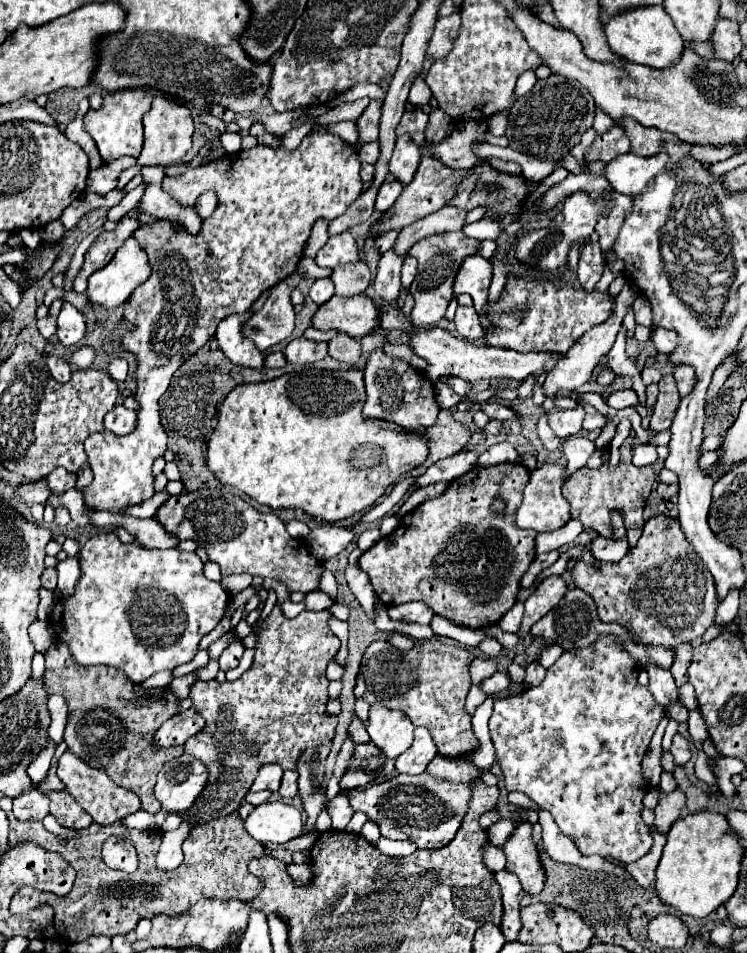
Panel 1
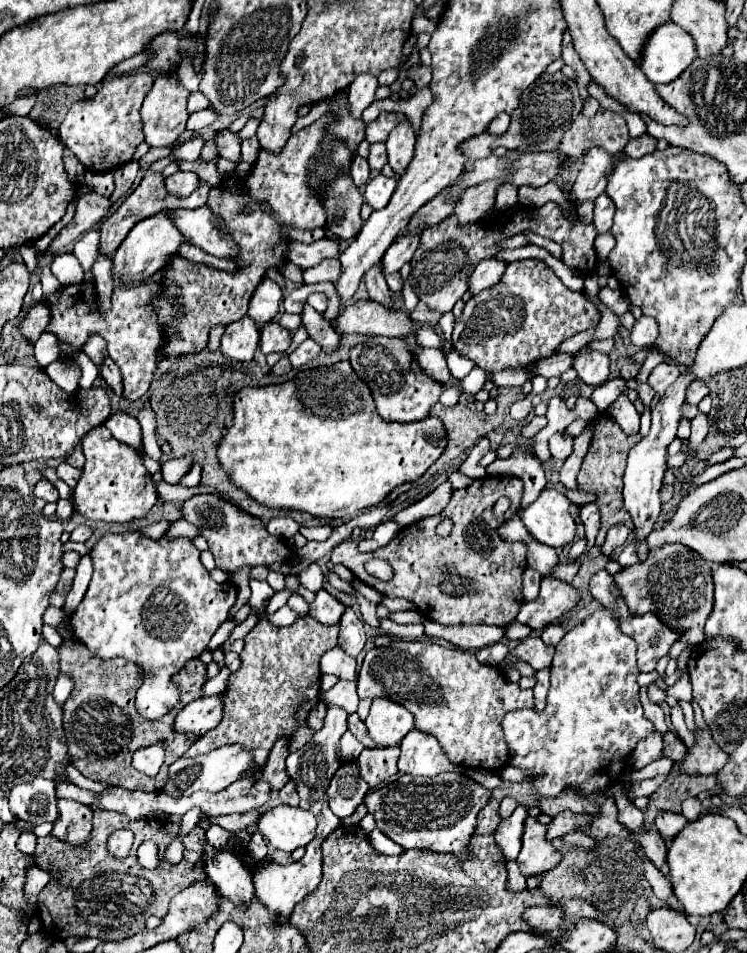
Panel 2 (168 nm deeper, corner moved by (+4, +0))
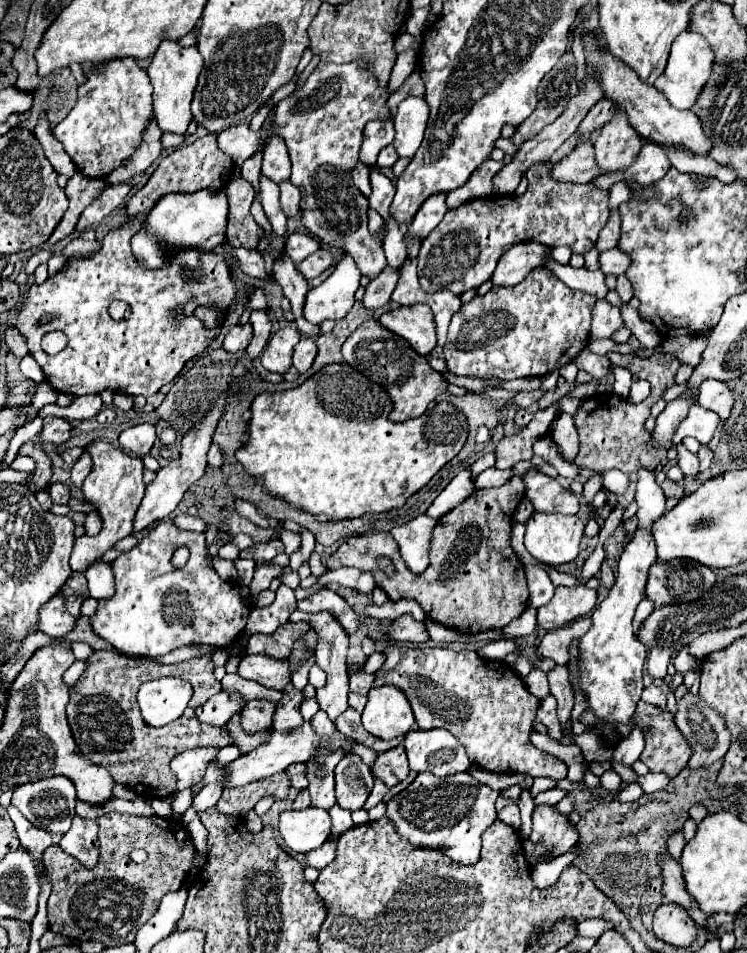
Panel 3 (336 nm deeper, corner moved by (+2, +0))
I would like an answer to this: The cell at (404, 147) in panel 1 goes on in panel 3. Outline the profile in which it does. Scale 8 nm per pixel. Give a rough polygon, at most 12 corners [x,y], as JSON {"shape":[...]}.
{"shape":[[407,97],[395,113],[393,147],[411,159],[423,141],[429,107]]}

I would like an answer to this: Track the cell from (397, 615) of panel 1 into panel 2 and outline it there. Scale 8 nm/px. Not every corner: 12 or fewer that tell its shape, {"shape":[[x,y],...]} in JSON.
{"shape":[[383,597],[389,611],[413,611],[415,605],[403,599]]}

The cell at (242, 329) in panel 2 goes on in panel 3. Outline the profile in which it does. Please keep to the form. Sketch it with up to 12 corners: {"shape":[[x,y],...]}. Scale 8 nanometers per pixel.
{"shape":[[249,323],[233,327],[223,347],[231,353],[245,351],[253,329]]}

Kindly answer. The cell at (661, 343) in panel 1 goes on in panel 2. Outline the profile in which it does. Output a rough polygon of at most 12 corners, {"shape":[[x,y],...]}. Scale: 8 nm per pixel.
{"shape":[[641,317],[631,329],[631,343],[653,347],[659,325]]}

